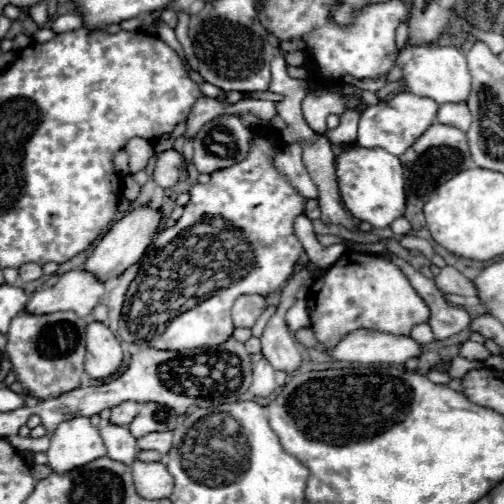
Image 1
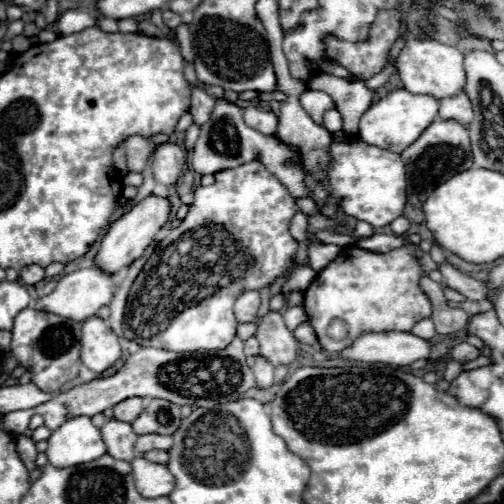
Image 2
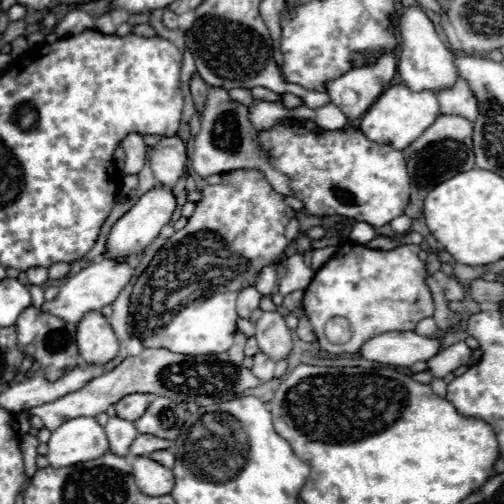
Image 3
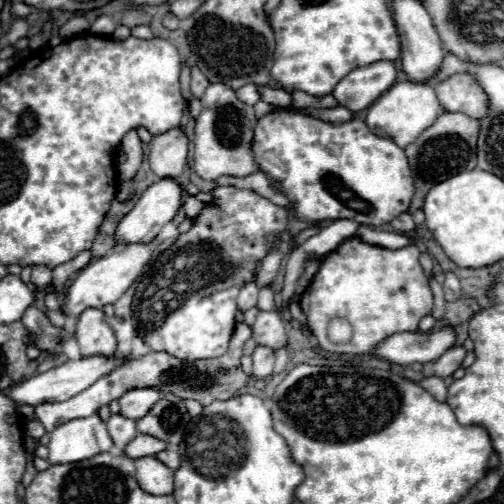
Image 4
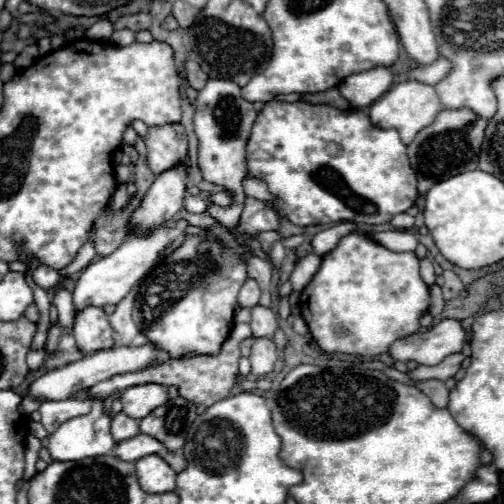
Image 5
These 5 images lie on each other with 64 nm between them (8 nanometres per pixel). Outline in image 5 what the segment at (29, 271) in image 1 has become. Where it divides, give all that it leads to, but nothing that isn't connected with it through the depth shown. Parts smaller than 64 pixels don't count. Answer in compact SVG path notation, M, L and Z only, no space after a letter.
M40 266L40 268L36 268L34 274L32 274L32 278L34 278L34 282L36 282L40 288L44 288L44 290L62 286L62 282L64 282L64 276L62 276L58 270L48 268L48 266Z

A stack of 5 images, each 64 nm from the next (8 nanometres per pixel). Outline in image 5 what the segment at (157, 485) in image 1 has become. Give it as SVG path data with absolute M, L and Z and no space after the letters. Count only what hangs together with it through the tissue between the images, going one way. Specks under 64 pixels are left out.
M150 454L136 460L136 472L140 486L146 492L158 494L158 492L172 492L176 488L176 472L158 454Z

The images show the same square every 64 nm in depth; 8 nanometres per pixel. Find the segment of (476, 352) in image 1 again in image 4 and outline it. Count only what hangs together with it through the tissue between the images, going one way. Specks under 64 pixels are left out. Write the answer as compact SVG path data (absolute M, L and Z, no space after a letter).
M462 346L450 348L450 350L448 350L448 352L446 352L446 354L440 358L440 360L424 364L424 368L422 368L422 374L424 374L424 376L448 378L448 376L452 376L452 374L458 370L458 366L462 364L464 356L466 356L466 350L464 350Z

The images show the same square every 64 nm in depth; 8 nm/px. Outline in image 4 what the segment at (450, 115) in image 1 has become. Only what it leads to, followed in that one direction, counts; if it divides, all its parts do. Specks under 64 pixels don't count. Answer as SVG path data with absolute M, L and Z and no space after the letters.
M468 72L454 74L448 80L438 82L436 96L448 112L464 112L472 118L484 118L488 114L490 98L482 90L480 82Z

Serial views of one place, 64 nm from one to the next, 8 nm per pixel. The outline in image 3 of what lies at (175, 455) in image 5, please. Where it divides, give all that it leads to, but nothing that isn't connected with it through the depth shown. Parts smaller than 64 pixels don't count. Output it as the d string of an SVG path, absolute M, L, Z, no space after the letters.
M160 450L160 452L154 452L150 458L154 458L154 460L160 462L160 464L164 464L166 468L172 468L174 462L176 462L176 456L174 456L172 450Z

